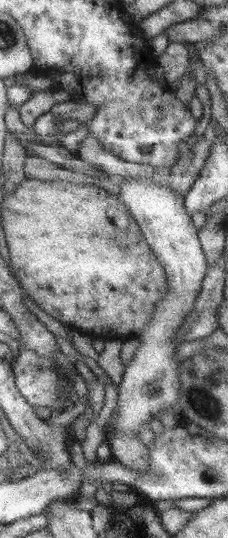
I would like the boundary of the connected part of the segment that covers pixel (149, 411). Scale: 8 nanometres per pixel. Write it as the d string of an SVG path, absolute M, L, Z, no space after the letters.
M123 178L117 196L125 203L130 217L138 224L144 239L150 246L157 262L164 270L166 278L165 292L160 301L154 304L152 317L138 332L139 345L129 364L124 366L123 378L117 384L117 412L104 428L104 437L116 432L139 437L141 425L175 408L175 414L181 416L176 408L179 399L179 378L182 376L185 359L176 357L176 334L193 310L197 293L200 291L207 263L190 215L185 212L183 195L168 186L157 185L149 179Z

